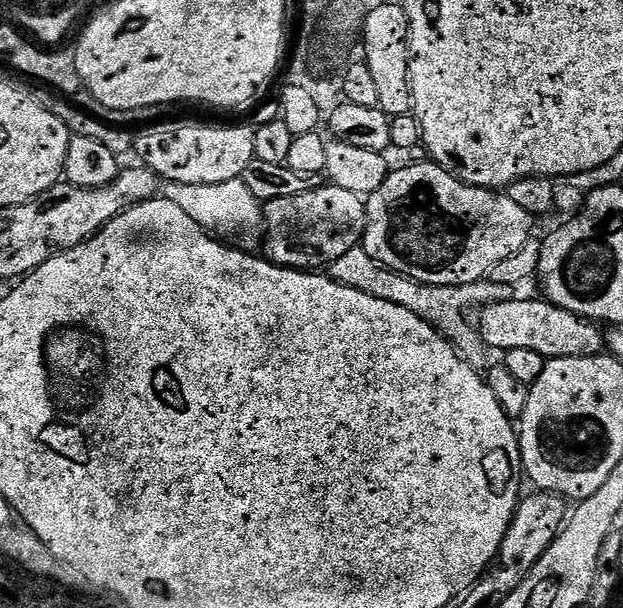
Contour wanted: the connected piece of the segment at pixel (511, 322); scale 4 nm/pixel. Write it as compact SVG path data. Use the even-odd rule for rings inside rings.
M547 299L541 301L499 301L485 305L478 313L478 328L483 344L507 351L522 347L538 351L545 359L554 357L598 357L605 352L605 330L597 322L566 311Z

